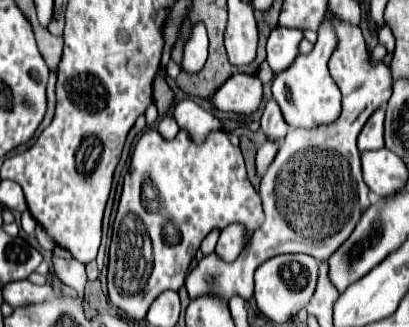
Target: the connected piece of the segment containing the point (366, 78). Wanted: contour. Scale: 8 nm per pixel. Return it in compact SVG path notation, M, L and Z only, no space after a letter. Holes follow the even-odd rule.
M340 25L338 37L340 43L328 61L330 75L338 83L344 99L338 123L316 131L290 129L284 143L280 143L276 159L260 181L258 191L264 207L262 227L252 233L250 241L232 263L220 259L216 253L204 255L184 281L190 299L214 295L230 301L234 295L240 295L244 301L250 301L256 267L284 253L306 253L318 261L326 261L350 237L362 211L370 207L370 189L362 179L356 141L370 115L388 103L392 95L392 73L384 61L370 63L360 29ZM276 181L280 181L280 199L276 195Z

